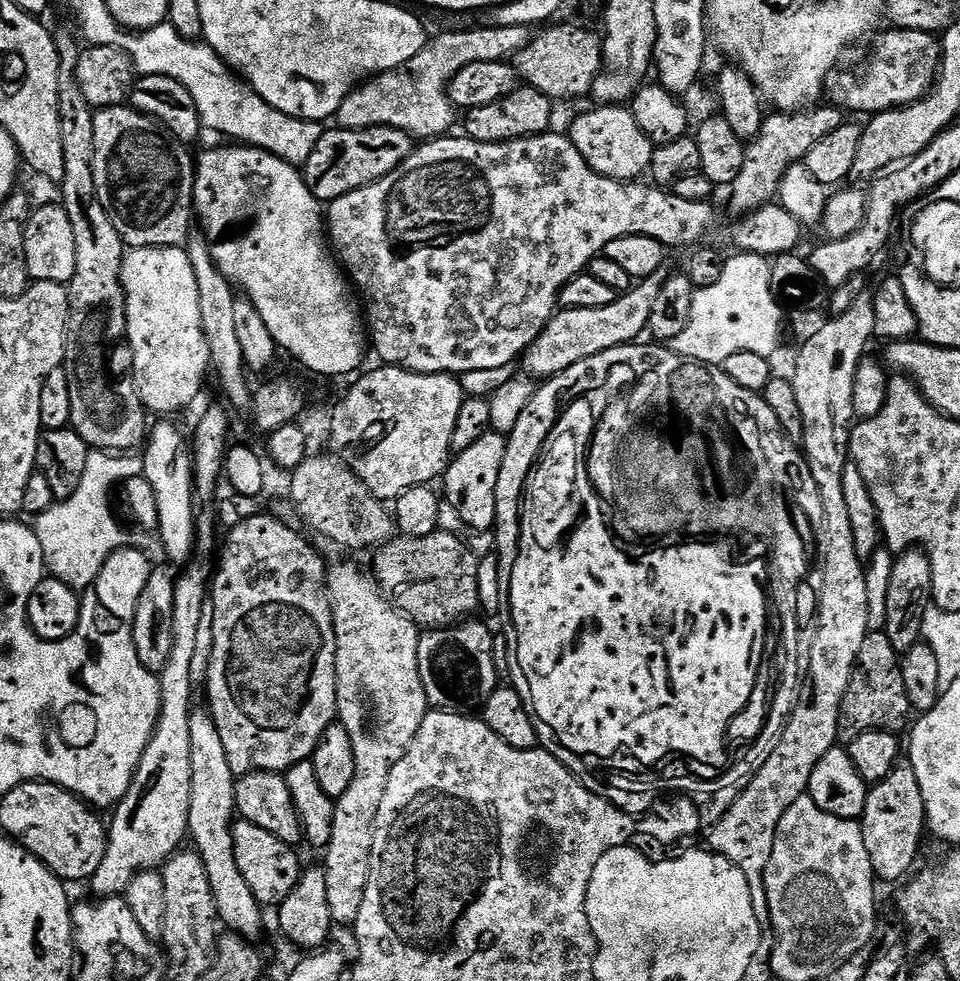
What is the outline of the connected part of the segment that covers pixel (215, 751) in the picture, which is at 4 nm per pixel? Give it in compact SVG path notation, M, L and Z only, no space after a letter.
M198 715L189 718L190 726L190 763L193 767L192 789L190 790L190 814L188 831L193 840L195 851L199 853L209 874L209 884L217 900L217 910L225 929L239 933L245 938L255 938L260 932L260 912L262 906L254 898L246 878L238 870L234 858L232 826L236 812L236 780L226 762L226 750L222 750L222 738L215 730L200 732Z

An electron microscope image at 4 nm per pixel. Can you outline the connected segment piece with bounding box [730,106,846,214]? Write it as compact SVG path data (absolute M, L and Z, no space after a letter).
M820 107L794 112L772 112L765 117L762 130L745 147L744 165L736 181L730 185L734 211L739 214L757 212L765 204L773 203L789 165L803 161L818 142L845 123L846 118L838 109Z

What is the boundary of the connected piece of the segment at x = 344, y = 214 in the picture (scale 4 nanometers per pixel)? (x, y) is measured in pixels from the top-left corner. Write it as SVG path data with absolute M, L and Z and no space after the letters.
M549 130L543 136L527 136L521 140L507 140L501 144L483 144L477 140L470 140L460 134L448 134L443 138L432 138L415 149L411 156L407 156L404 161L398 165L390 174L386 174L381 180L376 180L373 184L368 184L364 188L354 190L350 194L340 196L337 200L331 201L326 208L326 232L330 237L331 247L334 249L335 255L338 257L339 263L346 269L347 275L350 277L351 283L364 295L364 308L368 311L368 324L366 320L366 332L372 335L372 344L376 347L376 352L381 356L383 363L388 366L398 368L407 368L409 372L423 372L425 374L461 374L468 371L493 370L506 365L507 363L517 363L527 351L529 346L538 338L540 331L545 324L557 311L558 301L560 298L560 290L566 287L575 276L581 275L591 265L592 261L597 259L603 253L604 248L614 242L614 238L622 238L623 236L645 236L646 238L654 238L658 242L662 242L665 249L672 248L688 248L699 245L700 240L712 228L712 223L716 220L716 212L711 207L711 203L703 200L687 200L686 198L678 198L671 191L665 190L660 186L653 186L651 183L645 182L625 182L623 180L611 180L602 174L598 174L586 162L586 158L582 158L582 154L578 154L578 150L572 145L571 139L567 135L555 136L555 131Z

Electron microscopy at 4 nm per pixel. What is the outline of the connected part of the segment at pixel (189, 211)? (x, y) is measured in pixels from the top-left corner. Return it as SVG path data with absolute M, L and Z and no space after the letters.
M131 106L99 109L94 115L94 186L96 197L108 211L108 217L118 230L120 239L129 249L179 248L187 245L194 231L194 201L196 166L189 145L179 140L160 121Z

